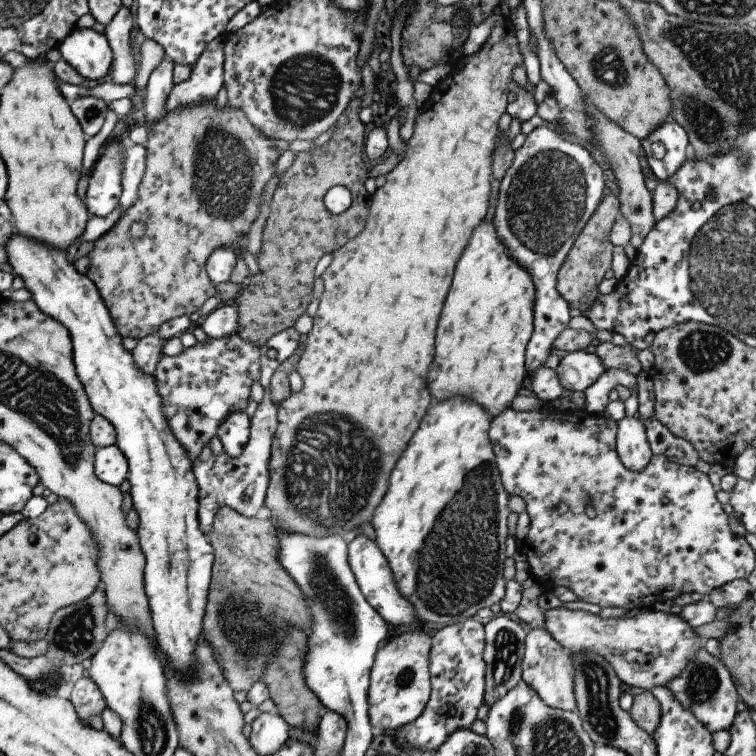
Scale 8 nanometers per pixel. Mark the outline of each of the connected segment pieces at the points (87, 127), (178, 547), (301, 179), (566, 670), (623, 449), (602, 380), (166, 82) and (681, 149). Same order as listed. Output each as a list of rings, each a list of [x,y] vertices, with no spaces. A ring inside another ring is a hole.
[[[87,96],[74,100],[70,108],[77,116],[85,138],[90,139],[100,132],[110,106],[101,98]]]
[[[18,232],[12,233],[8,240],[5,242],[5,251],[7,254],[7,262],[12,266],[14,274],[20,276],[24,281],[24,286],[30,291],[31,299],[39,305],[39,309],[46,314],[51,316],[54,320],[60,321],[70,333],[73,342],[73,361],[75,364],[75,371],[80,379],[80,382],[84,385],[88,400],[90,401],[91,407],[94,409],[96,415],[102,415],[110,421],[110,424],[115,428],[117,434],[117,447],[125,454],[127,463],[129,466],[130,481],[129,492],[131,494],[133,508],[137,510],[139,516],[139,527],[137,528],[137,535],[139,536],[140,546],[145,556],[145,571],[144,571],[144,582],[145,582],[145,593],[148,597],[148,602],[151,610],[151,617],[153,620],[153,627],[155,632],[155,640],[157,646],[160,648],[169,660],[169,665],[174,667],[183,677],[189,677],[193,673],[195,667],[195,646],[200,642],[198,638],[202,636],[204,612],[206,608],[206,594],[208,594],[209,586],[211,583],[211,572],[213,569],[213,562],[215,559],[214,549],[208,542],[206,534],[202,532],[198,520],[198,503],[199,503],[199,486],[196,480],[196,476],[193,473],[192,467],[193,462],[189,459],[188,454],[182,445],[176,440],[176,437],[172,434],[171,426],[168,421],[164,418],[162,412],[162,399],[160,393],[156,388],[154,376],[143,373],[137,366],[132,358],[132,353],[128,352],[122,344],[121,336],[116,332],[116,327],[112,317],[110,316],[109,310],[104,304],[103,298],[100,296],[96,285],[90,278],[86,276],[86,273],[80,273],[74,262],[69,262],[66,257],[66,249],[52,248],[46,243],[42,244],[40,241],[29,239],[27,236],[22,236]]]
[[[353,97],[348,103],[347,109],[342,116],[336,121],[332,129],[331,138],[324,145],[313,147],[306,152],[301,151],[296,154],[288,172],[284,172],[279,178],[279,185],[273,194],[270,206],[270,213],[262,232],[262,243],[260,252],[257,254],[256,262],[259,271],[257,275],[251,278],[250,284],[242,289],[242,294],[234,298],[233,303],[236,305],[238,313],[237,333],[248,339],[258,348],[264,346],[269,338],[272,338],[277,332],[294,327],[295,322],[306,312],[306,308],[313,300],[313,282],[314,268],[316,263],[324,254],[333,253],[336,249],[344,246],[350,239],[356,238],[364,222],[368,218],[369,208],[371,205],[372,195],[366,191],[364,182],[369,177],[368,167],[362,152],[364,152],[366,132],[364,123],[358,117],[361,110],[360,97]],[[308,165],[315,168],[316,174],[307,175],[304,170]],[[342,185],[351,192],[351,205],[339,215],[331,213],[324,204],[323,198],[326,191],[333,186]]]
[[[544,628],[528,630],[525,636],[525,655],[521,666],[521,678],[549,707],[563,711],[577,711],[573,675],[573,656]]]
[[[636,416],[617,422],[617,453],[621,463],[631,471],[644,470],[653,457],[642,421]]]
[[[606,369],[600,378],[591,384],[585,391],[586,412],[604,416],[610,400],[608,394],[616,385],[622,384],[631,392],[637,388],[636,377],[618,369]]]
[[[168,58],[160,61],[158,66],[150,74],[147,87],[145,88],[145,98],[143,108],[146,111],[146,126],[151,127],[156,121],[162,118],[162,112],[165,111],[164,105],[166,97],[174,88],[172,81],[172,71],[174,62]]]
[[[672,119],[657,126],[641,145],[658,182],[667,181],[692,155],[687,132]]]

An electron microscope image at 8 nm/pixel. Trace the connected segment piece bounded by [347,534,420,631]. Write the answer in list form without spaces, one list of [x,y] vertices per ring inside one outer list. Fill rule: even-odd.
[[[364,534],[353,536],[352,540],[347,543],[348,562],[354,573],[355,579],[359,584],[362,594],[366,597],[368,604],[382,616],[382,618],[398,631],[418,627],[420,622],[413,614],[413,606],[398,592],[393,577],[393,572],[389,567],[386,557],[382,554],[375,540],[371,540]],[[416,622],[416,624],[414,624]]]

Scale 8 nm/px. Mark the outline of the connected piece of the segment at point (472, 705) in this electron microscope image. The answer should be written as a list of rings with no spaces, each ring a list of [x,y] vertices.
[[[471,618],[466,619],[443,627],[431,641],[431,695],[427,705],[415,721],[398,727],[393,733],[397,746],[407,753],[436,752],[455,730],[470,729],[478,708],[485,703],[485,626]]]

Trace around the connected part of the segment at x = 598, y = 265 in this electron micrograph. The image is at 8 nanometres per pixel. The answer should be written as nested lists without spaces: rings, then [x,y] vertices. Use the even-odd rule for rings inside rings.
[[[614,194],[602,197],[598,208],[592,213],[590,220],[576,237],[570,252],[560,267],[557,276],[556,288],[560,296],[569,302],[573,313],[580,311],[583,314],[595,301],[598,292],[598,285],[604,279],[604,274],[611,267],[613,261],[613,244],[609,239],[614,221],[620,214],[620,201]]]

